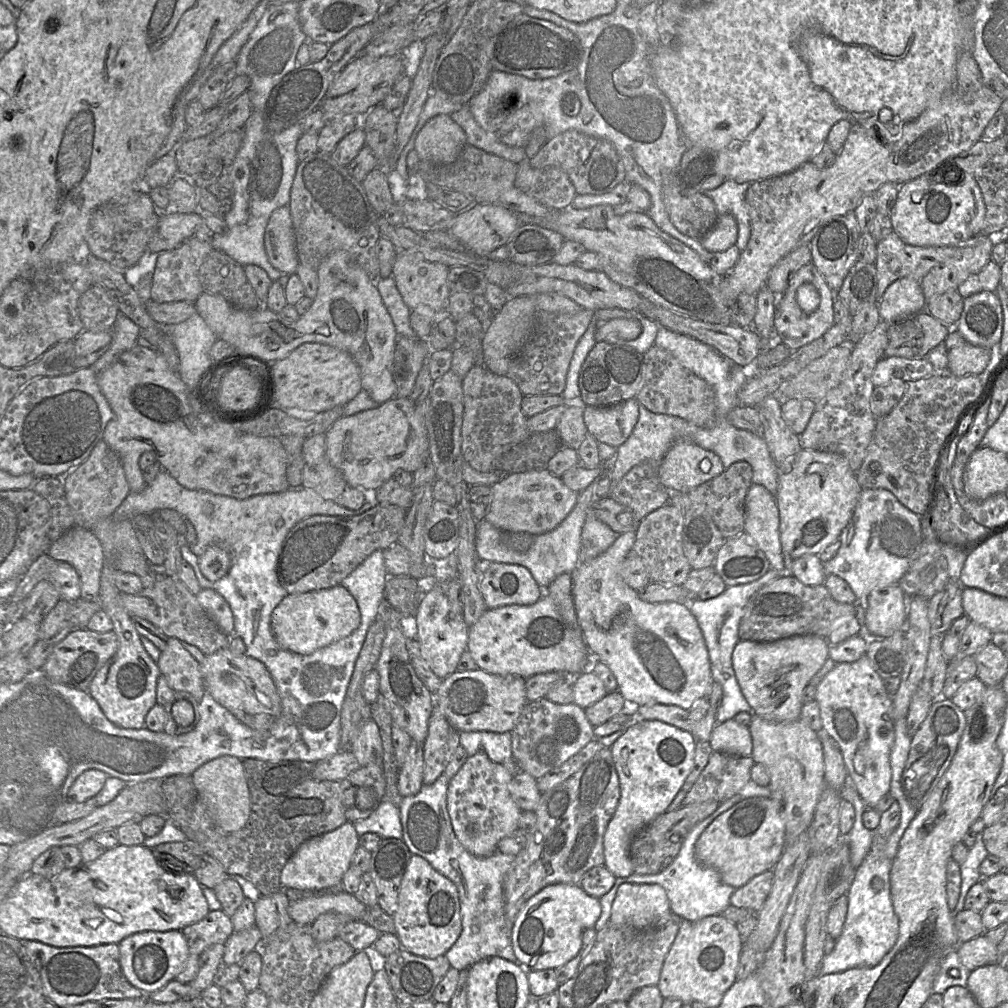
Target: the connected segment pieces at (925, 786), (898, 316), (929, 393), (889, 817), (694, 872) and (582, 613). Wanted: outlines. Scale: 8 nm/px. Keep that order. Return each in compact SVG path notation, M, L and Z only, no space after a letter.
M938 698L912 738L901 784L909 805L918 812L951 764L966 726L966 717L950 699Z
M904 277L891 283L878 304L880 319L895 323L926 309L920 281Z
M948 372L907 382L906 391L896 406L887 415L876 417L876 426L867 454L861 466L854 471L860 486L885 488L912 512L926 515L929 491L933 484L933 468L939 448L952 429L961 409L977 398L983 385L978 375L956 377Z
M897 802L881 813L880 825L875 830L872 847L862 864L856 869L847 892L848 906L841 935L835 940L833 951L824 955L819 975L840 973L855 967L877 965L894 946L899 932L899 921L891 900L890 871L892 860L885 855L885 842L901 820Z
M749 781L737 794L728 800L718 804L717 809L708 817L697 823L686 836L680 851L672 864L664 871L655 875L637 875L633 874L628 877L616 878L611 890L599 898L601 905L601 915L595 923L593 929L600 931L608 922L611 915L611 907L616 896L618 888L622 884L646 884L660 885L667 894L670 909L673 915L682 921L698 921L703 918L719 915L730 906L730 897L735 892L735 888L724 884L719 873L713 868L702 865L695 857L695 845L701 833L708 828L719 816L729 810L732 806L740 801L751 797L770 797L768 786L759 786Z
M635 532L618 534L604 553L579 563L571 573L574 608L583 638L593 658L609 667L616 678L617 690L626 701L637 705L675 705L689 710L698 700L708 696L713 683L705 640L688 602L646 602L623 581L620 567L634 542Z

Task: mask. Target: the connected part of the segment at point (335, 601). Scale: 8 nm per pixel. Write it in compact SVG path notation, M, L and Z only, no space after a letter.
M341 585L332 588L287 595L273 610L271 630L278 644L285 650L309 655L352 634L360 625L358 605Z

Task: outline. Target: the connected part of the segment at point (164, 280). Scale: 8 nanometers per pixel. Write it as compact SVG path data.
M203 225L200 231L184 243L158 255L152 274L150 300L158 303L195 302L204 292L199 279L199 269L207 255L213 250L210 243L212 235L213 233Z

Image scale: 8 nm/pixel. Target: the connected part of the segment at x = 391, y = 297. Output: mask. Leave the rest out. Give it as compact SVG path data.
M393 277L380 278L376 287L388 310L398 337L406 337L411 340L419 339L410 325L411 310L404 303Z

